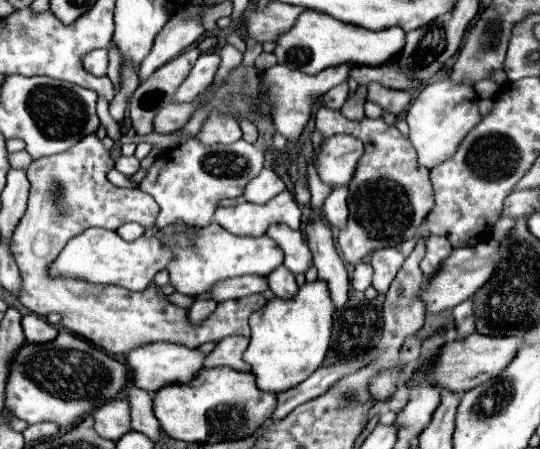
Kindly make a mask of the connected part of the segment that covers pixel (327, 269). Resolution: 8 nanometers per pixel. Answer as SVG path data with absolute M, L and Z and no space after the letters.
M316 212L316 216L306 224L304 232L306 232L308 246L312 250L314 266L318 268L318 278L328 282L330 296L332 296L334 304L338 308L344 306L346 300L348 300L350 282L348 282L346 266L344 266L344 262L340 260L340 256L336 252L330 226L322 220L320 212Z

